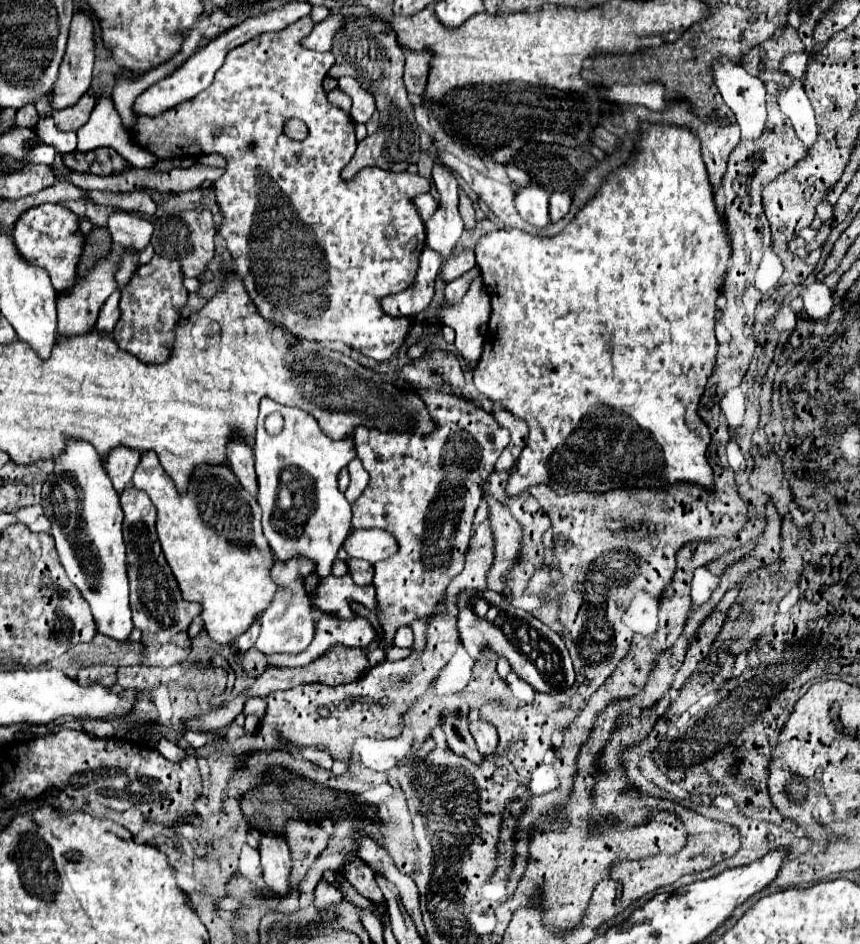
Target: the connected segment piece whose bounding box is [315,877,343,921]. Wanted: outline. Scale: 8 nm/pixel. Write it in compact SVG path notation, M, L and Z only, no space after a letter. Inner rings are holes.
M325 877L317 883L317 887L315 887L315 905L317 905L317 909L319 909L321 917L323 917L323 921L327 921L327 919L329 919L329 917L325 915L325 909L327 909L329 905L339 903L341 899L343 899L341 891L339 891L335 885L327 883L327 881L325 881Z

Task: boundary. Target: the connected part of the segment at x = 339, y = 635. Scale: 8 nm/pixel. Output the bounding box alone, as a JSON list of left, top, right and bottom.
[267,615,376,667]

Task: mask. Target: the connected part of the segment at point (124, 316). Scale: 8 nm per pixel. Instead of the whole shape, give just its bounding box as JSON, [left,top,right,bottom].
[114,255,187,363]

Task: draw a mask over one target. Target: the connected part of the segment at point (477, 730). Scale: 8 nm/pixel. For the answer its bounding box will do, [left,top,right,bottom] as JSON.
[469,719,497,755]

